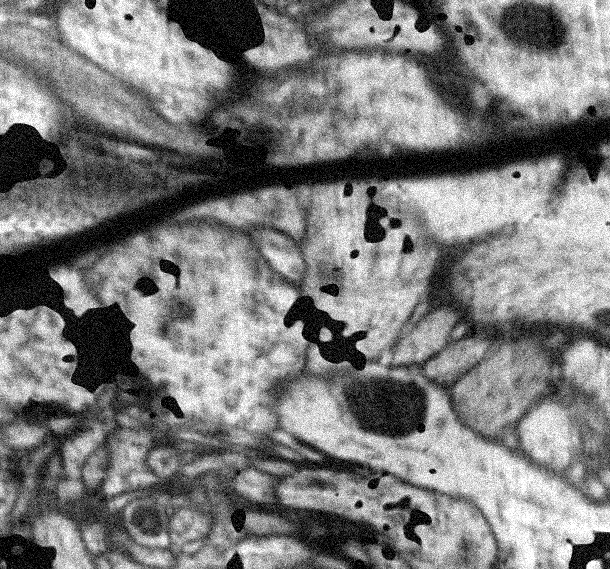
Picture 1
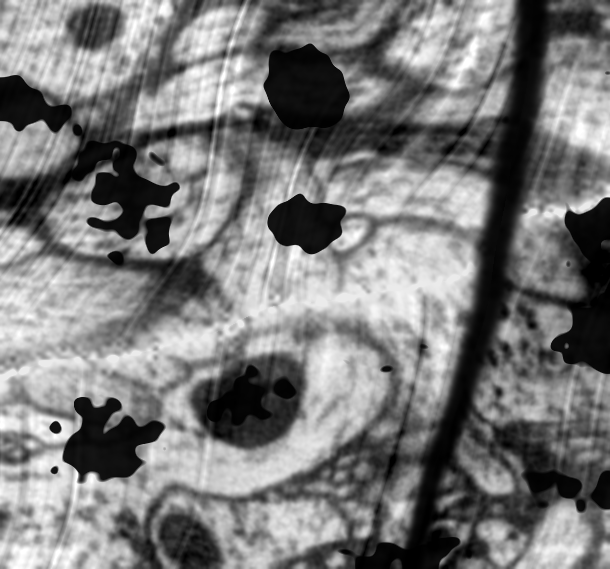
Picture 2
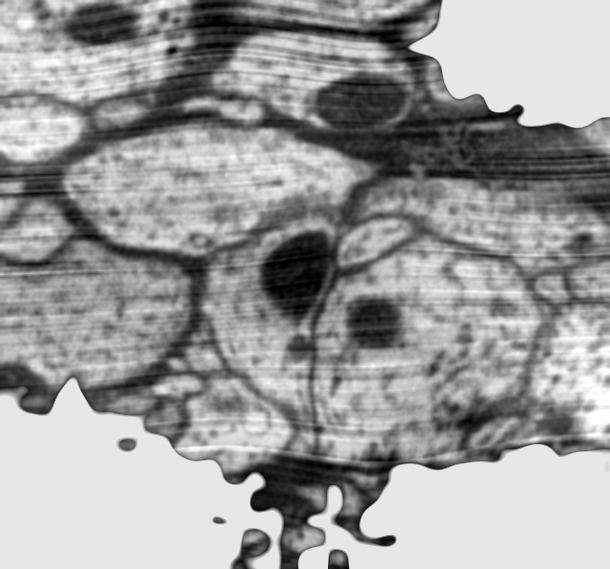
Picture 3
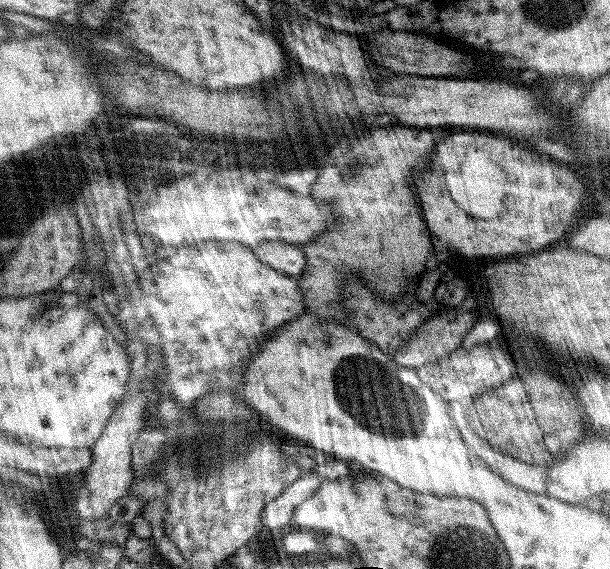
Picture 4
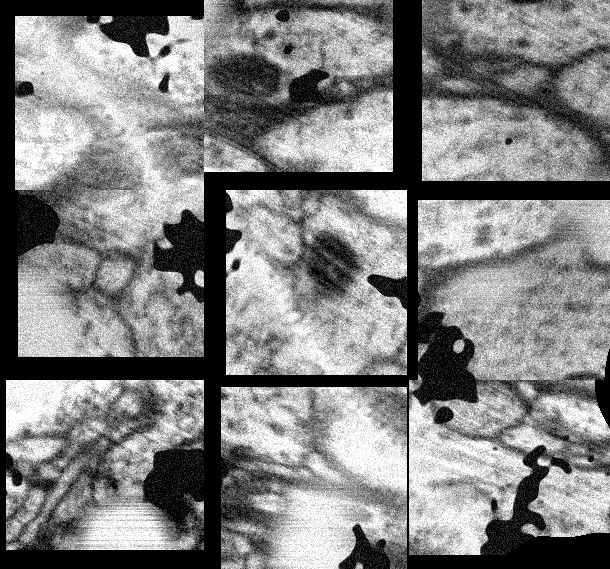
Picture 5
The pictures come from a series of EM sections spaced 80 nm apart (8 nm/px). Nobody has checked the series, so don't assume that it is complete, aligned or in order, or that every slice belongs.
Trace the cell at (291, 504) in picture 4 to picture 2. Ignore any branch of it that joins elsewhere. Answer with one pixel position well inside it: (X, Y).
(363, 519)

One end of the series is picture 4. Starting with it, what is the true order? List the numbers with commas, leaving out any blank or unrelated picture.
4, 2, 1, 5, 3

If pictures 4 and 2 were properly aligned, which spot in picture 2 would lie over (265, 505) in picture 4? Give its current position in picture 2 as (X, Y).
(366, 519)

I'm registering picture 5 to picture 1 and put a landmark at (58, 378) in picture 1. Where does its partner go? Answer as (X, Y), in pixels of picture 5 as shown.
(85, 395)

